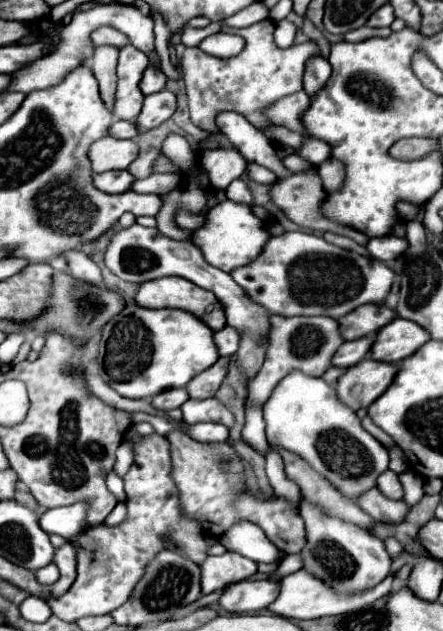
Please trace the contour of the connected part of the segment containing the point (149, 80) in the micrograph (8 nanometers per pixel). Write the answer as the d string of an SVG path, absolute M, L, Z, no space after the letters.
M149 65L143 73L143 81L141 81L141 91L145 95L151 95L151 93L157 93L157 91L163 91L165 89L165 83L167 83L167 77L165 73L155 67L155 65Z

